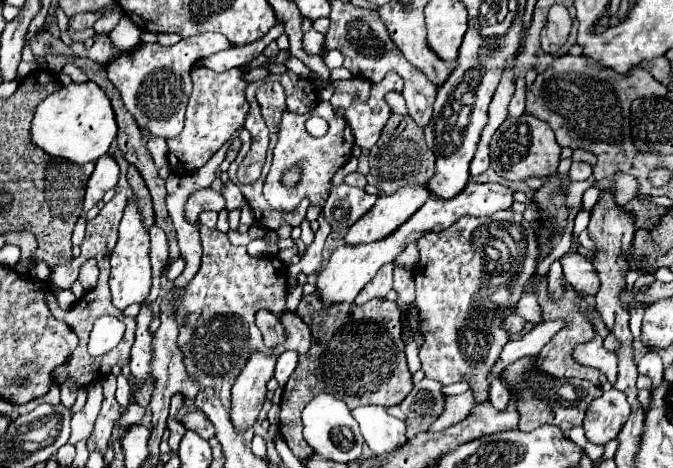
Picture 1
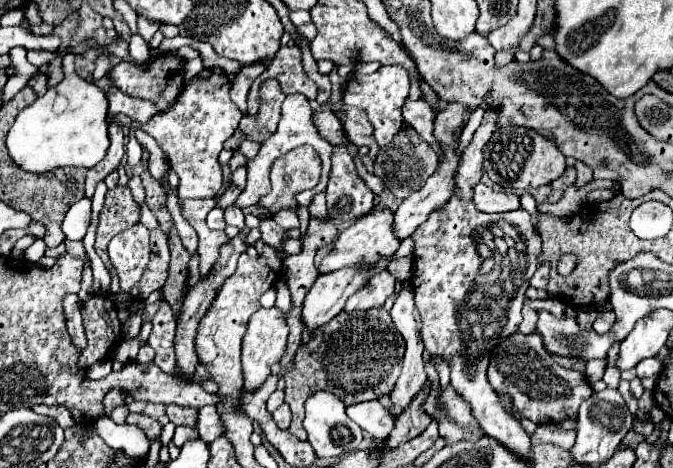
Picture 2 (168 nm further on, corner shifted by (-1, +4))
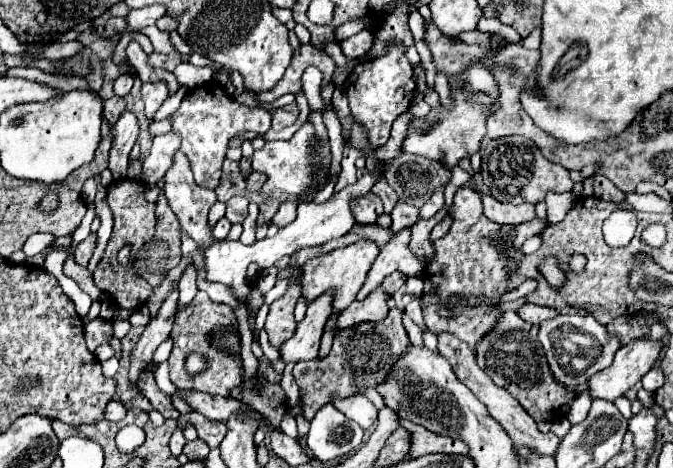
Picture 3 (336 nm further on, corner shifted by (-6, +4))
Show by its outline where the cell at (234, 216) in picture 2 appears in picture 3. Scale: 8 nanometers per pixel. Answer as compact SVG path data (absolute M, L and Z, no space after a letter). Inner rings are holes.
M231 197L227 201L227 213L225 217L231 221L231 223L243 223L243 219L247 217L247 197Z

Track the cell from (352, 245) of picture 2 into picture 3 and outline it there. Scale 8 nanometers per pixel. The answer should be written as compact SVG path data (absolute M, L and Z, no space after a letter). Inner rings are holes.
M357 241L357 243L349 245L349 247L335 249L335 251L327 253L327 255L317 257L317 259L309 259L303 265L301 297L309 305L317 297L321 297L323 293L335 291L333 293L333 313L345 311L355 301L355 295L357 295L357 291L361 289L361 285L365 281L367 271L371 269L371 261L375 261L377 255L379 255L379 247L373 241Z

